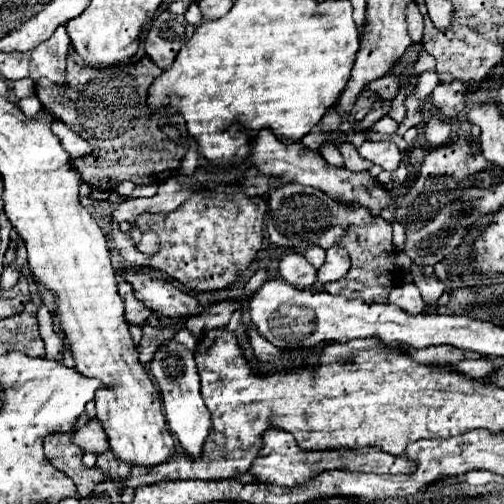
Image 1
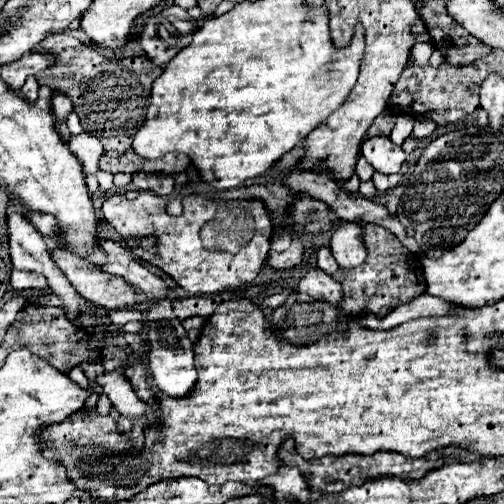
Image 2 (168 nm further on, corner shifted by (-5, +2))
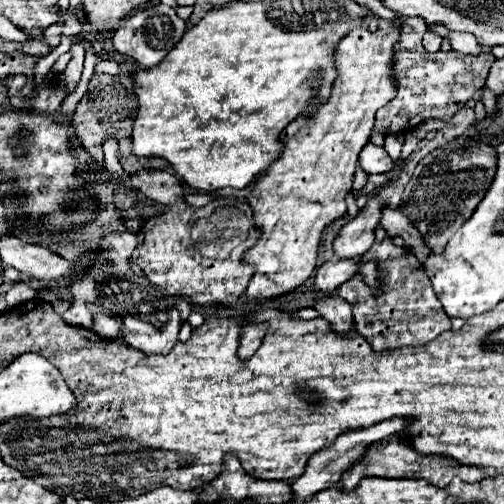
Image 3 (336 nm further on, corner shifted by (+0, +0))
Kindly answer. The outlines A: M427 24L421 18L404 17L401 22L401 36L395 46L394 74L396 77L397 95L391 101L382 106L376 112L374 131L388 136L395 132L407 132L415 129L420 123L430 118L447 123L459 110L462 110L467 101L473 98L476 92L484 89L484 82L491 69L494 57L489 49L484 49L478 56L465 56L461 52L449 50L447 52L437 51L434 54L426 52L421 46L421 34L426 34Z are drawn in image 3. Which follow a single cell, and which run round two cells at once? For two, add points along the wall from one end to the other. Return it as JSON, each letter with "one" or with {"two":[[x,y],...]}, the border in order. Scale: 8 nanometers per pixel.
{"A":"one"}

